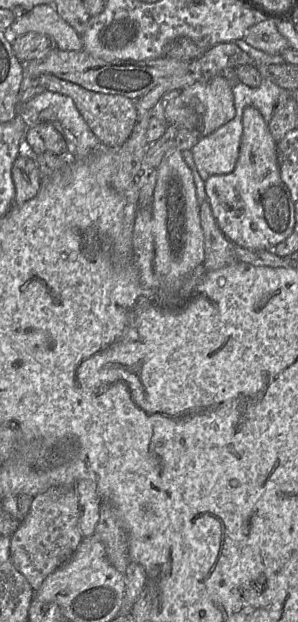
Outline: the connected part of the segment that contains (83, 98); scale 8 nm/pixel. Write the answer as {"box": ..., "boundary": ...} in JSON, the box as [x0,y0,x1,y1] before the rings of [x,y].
{"box":[27,74,137,146],"boundary":[[[42,74],[34,78],[27,77],[27,85],[41,85],[46,90],[70,97],[103,146],[121,146],[128,139],[135,125],[137,119],[135,101],[123,95],[91,91],[52,74]]]}

